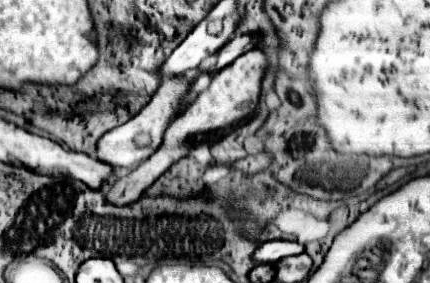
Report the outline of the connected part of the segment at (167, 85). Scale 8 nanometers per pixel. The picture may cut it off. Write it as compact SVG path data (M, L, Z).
M178 76L178 80L164 80L160 84L160 88L156 90L156 94L152 96L152 100L126 124L106 132L98 144L96 144L96 158L100 162L112 164L112 166L122 166L122 168L132 168L142 164L144 160L148 160L154 150L158 148L158 144L162 142L162 132L166 130L166 124L170 124L170 118L176 114L174 104L190 90L190 82L186 82L182 76Z

